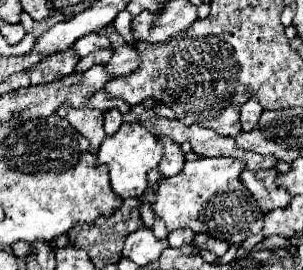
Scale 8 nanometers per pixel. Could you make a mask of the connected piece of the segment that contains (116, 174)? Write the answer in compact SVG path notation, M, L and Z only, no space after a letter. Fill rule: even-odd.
M138 120L136 122L124 122L120 130L114 136L108 136L98 152L98 162L104 162L110 168L110 184L112 190L120 198L140 198L146 190L146 172L156 168L162 160L164 146L160 140L146 130Z

